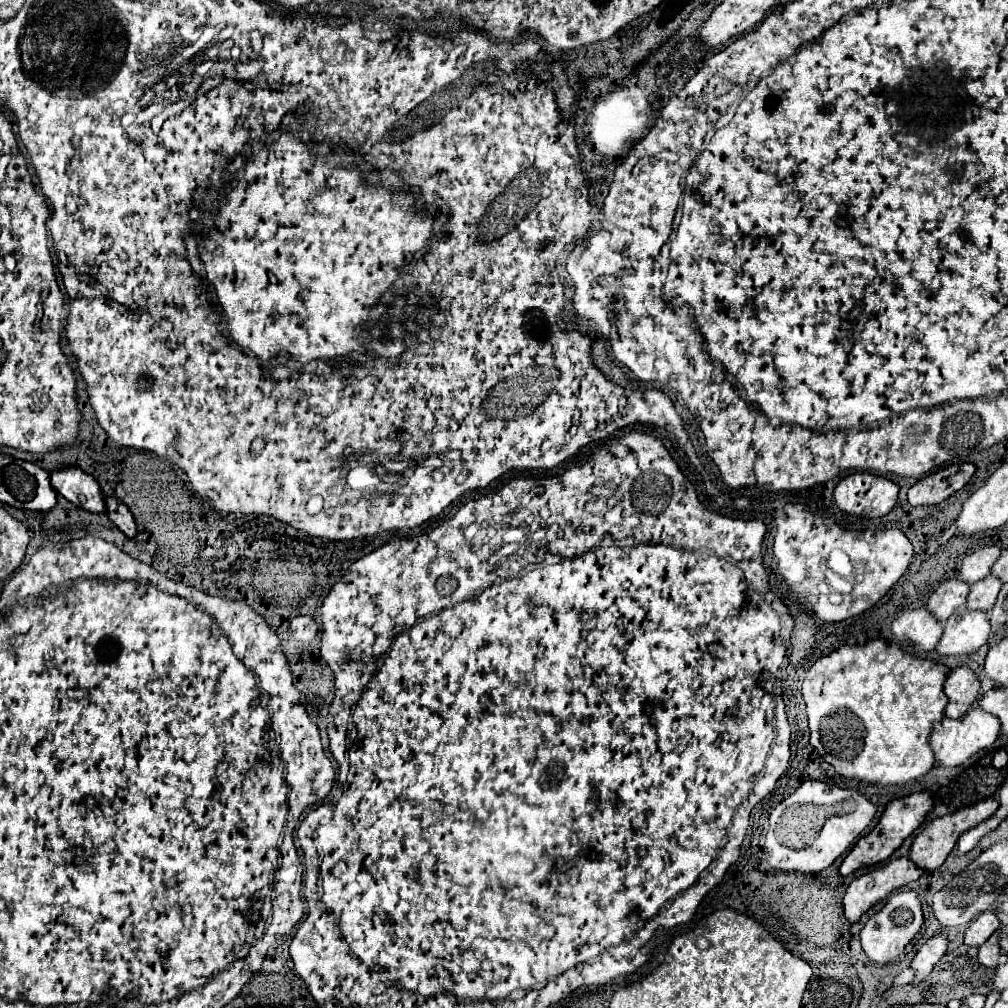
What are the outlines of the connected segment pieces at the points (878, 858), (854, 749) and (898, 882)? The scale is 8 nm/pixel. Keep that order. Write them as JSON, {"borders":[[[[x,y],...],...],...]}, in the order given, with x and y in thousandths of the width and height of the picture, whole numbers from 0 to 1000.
{"borders":[[[[906,787],[902,791],[896,791],[896,793],[890,793],[890,795],[884,795],[876,809],[874,809],[874,814],[870,816],[870,820],[858,828],[856,832],[852,832],[852,836],[844,842],[844,846],[838,850],[836,858],[832,860],[832,866],[836,870],[856,862],[856,860],[862,860],[862,858],[870,858],[870,856],[876,856],[878,852],[882,852],[882,848],[916,816],[918,809],[924,805],[926,801],[926,793],[922,787]]],[[[866,634],[858,640],[834,642],[811,654],[795,682],[795,689],[801,699],[805,739],[816,751],[816,755],[828,761],[830,767],[856,777],[880,781],[898,779],[918,771],[928,757],[922,741],[922,729],[928,715],[938,711],[939,691],[936,678],[939,670],[941,662],[928,658],[926,654],[906,652],[894,646],[892,640],[876,634]]],[[[892,850],[888,854],[882,854],[874,862],[846,872],[836,892],[838,910],[844,916],[850,916],[854,908],[860,906],[866,898],[878,894],[890,880],[910,874],[914,868],[916,864],[908,860],[902,850]]]]}

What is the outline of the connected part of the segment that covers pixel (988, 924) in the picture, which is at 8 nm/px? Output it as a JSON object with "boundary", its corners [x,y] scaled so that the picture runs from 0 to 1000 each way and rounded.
{"boundary":[[[977,904],[973,906],[969,912],[965,912],[957,924],[957,936],[959,938],[975,938],[975,934],[981,932],[983,926],[989,924],[989,920],[993,918],[993,914],[989,912],[989,908],[985,904]]]}

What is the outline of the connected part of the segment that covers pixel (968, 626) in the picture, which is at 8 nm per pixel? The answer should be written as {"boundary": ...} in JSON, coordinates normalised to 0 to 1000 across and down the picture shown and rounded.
{"boundary":[[[953,602],[939,614],[936,632],[928,646],[932,650],[961,650],[979,638],[981,628],[983,620],[979,608],[957,606],[957,602]]]}

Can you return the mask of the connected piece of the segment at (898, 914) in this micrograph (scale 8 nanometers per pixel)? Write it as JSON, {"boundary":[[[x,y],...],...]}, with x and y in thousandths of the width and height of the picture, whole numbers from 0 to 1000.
{"boundary":[[[910,884],[888,886],[880,892],[878,900],[858,916],[858,920],[854,924],[856,943],[860,945],[860,949],[864,953],[868,953],[872,957],[888,955],[898,945],[898,939],[906,934],[906,930],[914,924],[916,916],[918,916],[918,910],[916,910],[916,900],[914,900]]]}

